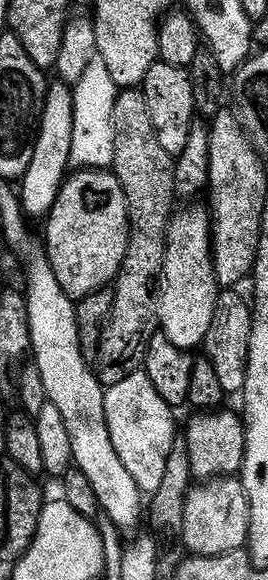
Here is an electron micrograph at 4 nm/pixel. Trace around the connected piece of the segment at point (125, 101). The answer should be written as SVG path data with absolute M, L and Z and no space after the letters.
M139 88L120 89L114 99L112 111L112 126L114 127L114 151L110 166L118 183L122 183L122 191L126 195L128 217L152 217L152 223L162 221L162 217L171 218L174 212L174 194L176 180L174 179L174 158L158 144L158 135L154 135L154 123L150 123L150 111L146 107L146 99Z

